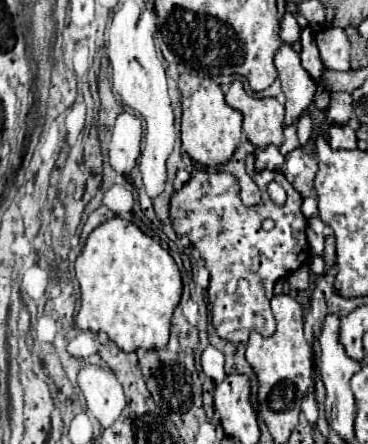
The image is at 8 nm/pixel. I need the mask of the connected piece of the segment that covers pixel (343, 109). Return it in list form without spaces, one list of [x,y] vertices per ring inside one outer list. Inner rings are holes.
[[[332,93],[330,107],[326,111],[328,119],[322,125],[322,131],[326,131],[326,127],[330,123],[346,123],[350,113],[352,113],[352,97],[350,97],[350,93]]]

